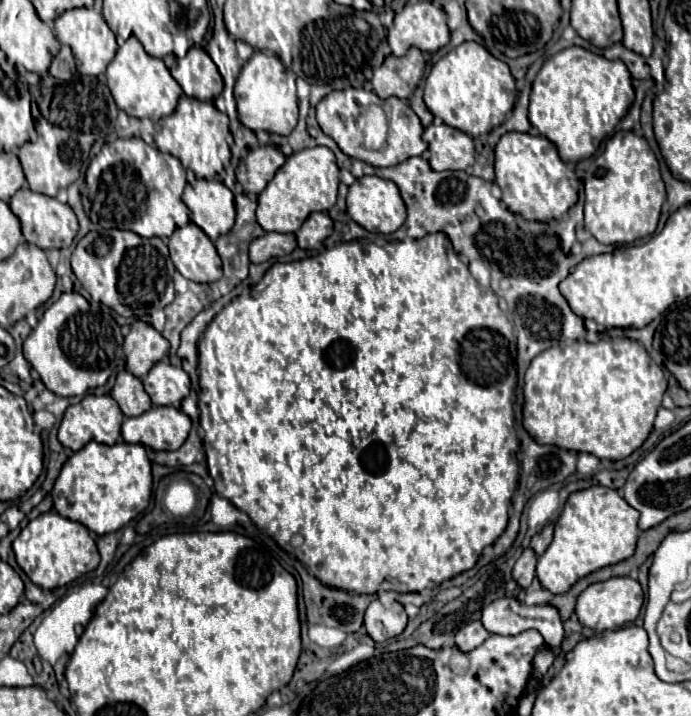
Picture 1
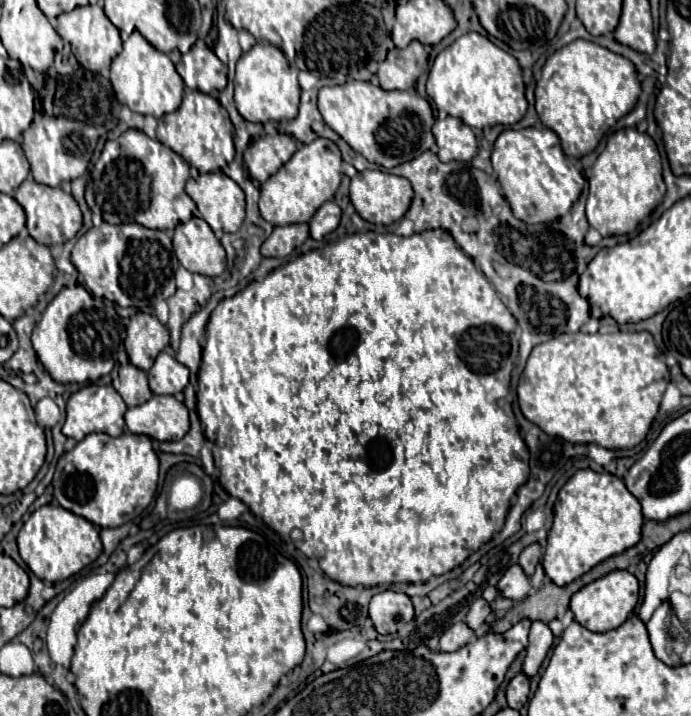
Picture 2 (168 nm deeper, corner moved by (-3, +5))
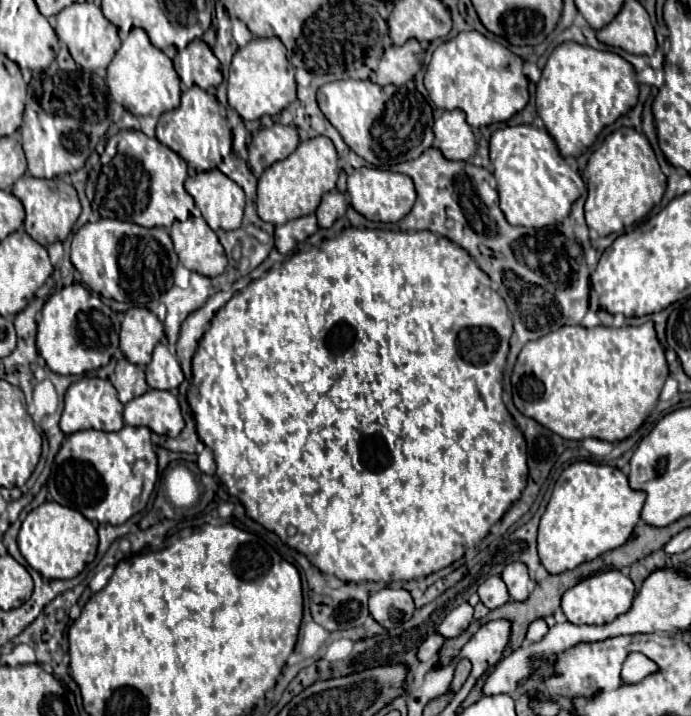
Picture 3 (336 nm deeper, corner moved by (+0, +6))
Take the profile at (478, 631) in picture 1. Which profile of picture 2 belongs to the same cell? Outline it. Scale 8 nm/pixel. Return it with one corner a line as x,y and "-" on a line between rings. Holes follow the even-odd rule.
456,622
454,626
450,626
442,634
442,638
440,638
440,650
442,652
454,652
454,650
462,648
464,644
468,644
472,638
476,638
474,630
466,622

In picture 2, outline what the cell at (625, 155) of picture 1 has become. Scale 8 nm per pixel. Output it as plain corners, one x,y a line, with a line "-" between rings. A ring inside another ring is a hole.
620,128
614,132
608,138
604,152
586,172
586,178
590,184
586,216
590,226
596,228
602,236
632,234
638,224
654,212
666,192
658,148
648,134
642,134
636,128

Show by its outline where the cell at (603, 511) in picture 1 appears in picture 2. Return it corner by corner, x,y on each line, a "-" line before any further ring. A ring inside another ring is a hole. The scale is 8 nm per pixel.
578,470
562,486
554,506
554,524
548,532
542,558
546,576
556,586
566,586
602,560
636,546
642,538
642,522
640,502
626,490
622,478
608,472
598,474
592,470

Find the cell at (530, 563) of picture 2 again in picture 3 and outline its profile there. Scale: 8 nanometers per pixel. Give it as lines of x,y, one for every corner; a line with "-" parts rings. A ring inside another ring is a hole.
519,561
517,563
509,563
503,573
501,573
501,579
509,591
509,597
513,601
525,601
531,593
531,579
527,575
527,569
525,565
521,565

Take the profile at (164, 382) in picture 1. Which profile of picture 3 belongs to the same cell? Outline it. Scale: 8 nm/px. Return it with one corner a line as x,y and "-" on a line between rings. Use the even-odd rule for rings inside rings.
159,343
153,349
153,359
147,365
147,383
153,389
175,389
183,383
183,371
175,355
169,353
169,349

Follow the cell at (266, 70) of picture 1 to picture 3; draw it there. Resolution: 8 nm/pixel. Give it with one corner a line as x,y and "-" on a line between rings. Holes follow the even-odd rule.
277,37
251,39
233,55
227,79
229,105
245,119
259,119
263,115
277,115
295,101
295,77
285,57
285,45

